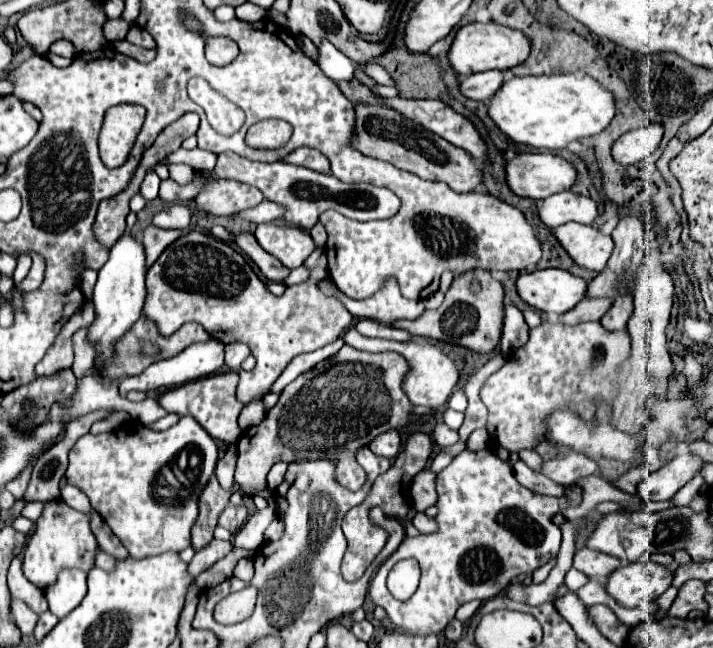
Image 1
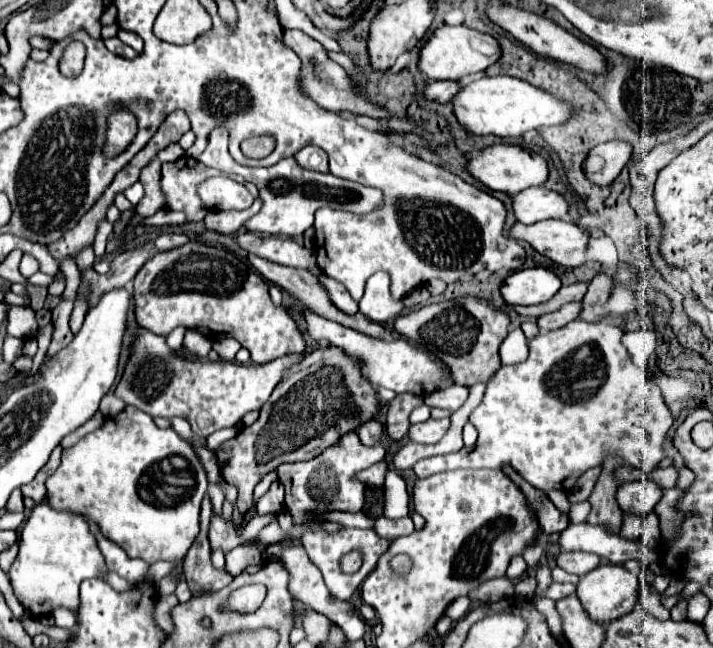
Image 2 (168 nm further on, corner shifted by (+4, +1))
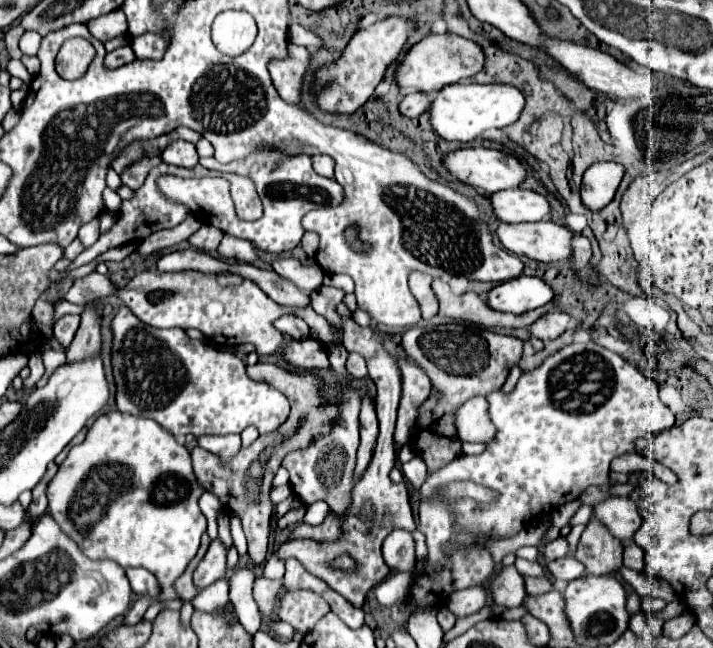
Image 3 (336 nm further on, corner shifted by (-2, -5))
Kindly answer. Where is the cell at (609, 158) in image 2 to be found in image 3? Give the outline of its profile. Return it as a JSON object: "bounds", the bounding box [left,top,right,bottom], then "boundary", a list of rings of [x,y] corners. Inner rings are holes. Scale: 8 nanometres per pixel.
{"bounds":[582,161,624,211],"boundary":[[[616,161],[594,163],[586,169],[582,179],[582,203],[596,211],[614,199],[614,193],[624,177],[624,165]]]}

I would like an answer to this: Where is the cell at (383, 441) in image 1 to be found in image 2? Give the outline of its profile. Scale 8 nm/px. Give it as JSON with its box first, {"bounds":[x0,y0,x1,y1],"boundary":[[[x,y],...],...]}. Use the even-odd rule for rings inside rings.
{"bounds":[358,419,384,445],"boundary":[[[370,419],[358,427],[358,437],[360,437],[362,445],[376,445],[382,437],[382,431],[384,431],[384,425],[380,421]]]}

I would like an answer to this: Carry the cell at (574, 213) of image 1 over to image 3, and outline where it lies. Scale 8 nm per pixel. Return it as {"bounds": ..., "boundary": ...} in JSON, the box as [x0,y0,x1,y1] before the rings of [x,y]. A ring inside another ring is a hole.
{"bounds":[490,189,550,223],"boundary":[[[506,189],[490,195],[494,213],[504,223],[538,223],[550,219],[550,203],[544,195],[528,189]]]}

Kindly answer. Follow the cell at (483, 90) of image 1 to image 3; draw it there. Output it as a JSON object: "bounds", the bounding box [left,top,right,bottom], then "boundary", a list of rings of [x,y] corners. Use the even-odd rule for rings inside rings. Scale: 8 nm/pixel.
{"bounds":[400,91,432,117],"boundary":[[[422,91],[408,93],[400,101],[400,113],[406,117],[420,117],[422,113],[426,113],[426,107],[430,107],[430,99],[432,99],[432,95],[426,95]]]}

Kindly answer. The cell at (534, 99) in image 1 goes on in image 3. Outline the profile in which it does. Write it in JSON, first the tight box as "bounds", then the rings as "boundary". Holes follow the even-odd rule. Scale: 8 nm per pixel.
{"bounds":[430,81,524,141],"boundary":[[[472,81],[446,85],[430,105],[430,123],[434,131],[448,141],[474,141],[490,129],[504,129],[516,123],[524,111],[524,95],[514,85],[480,85]]]}

